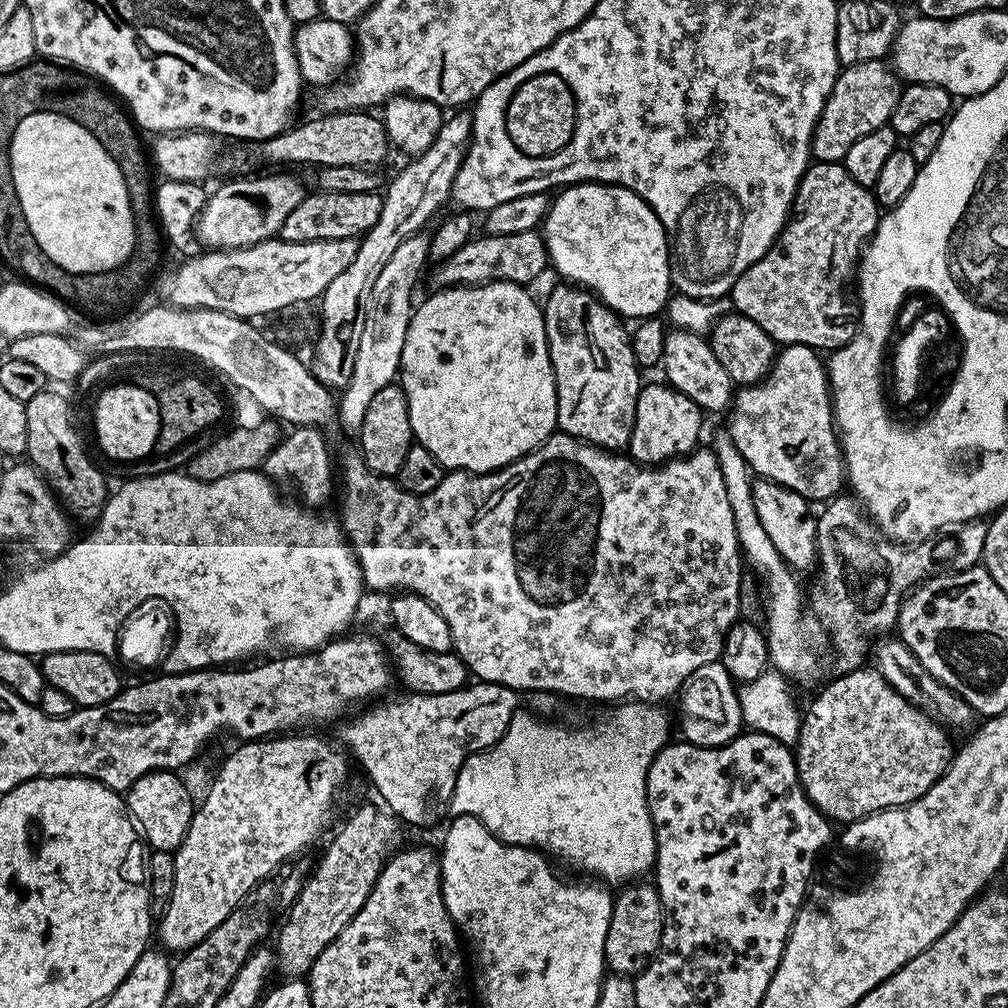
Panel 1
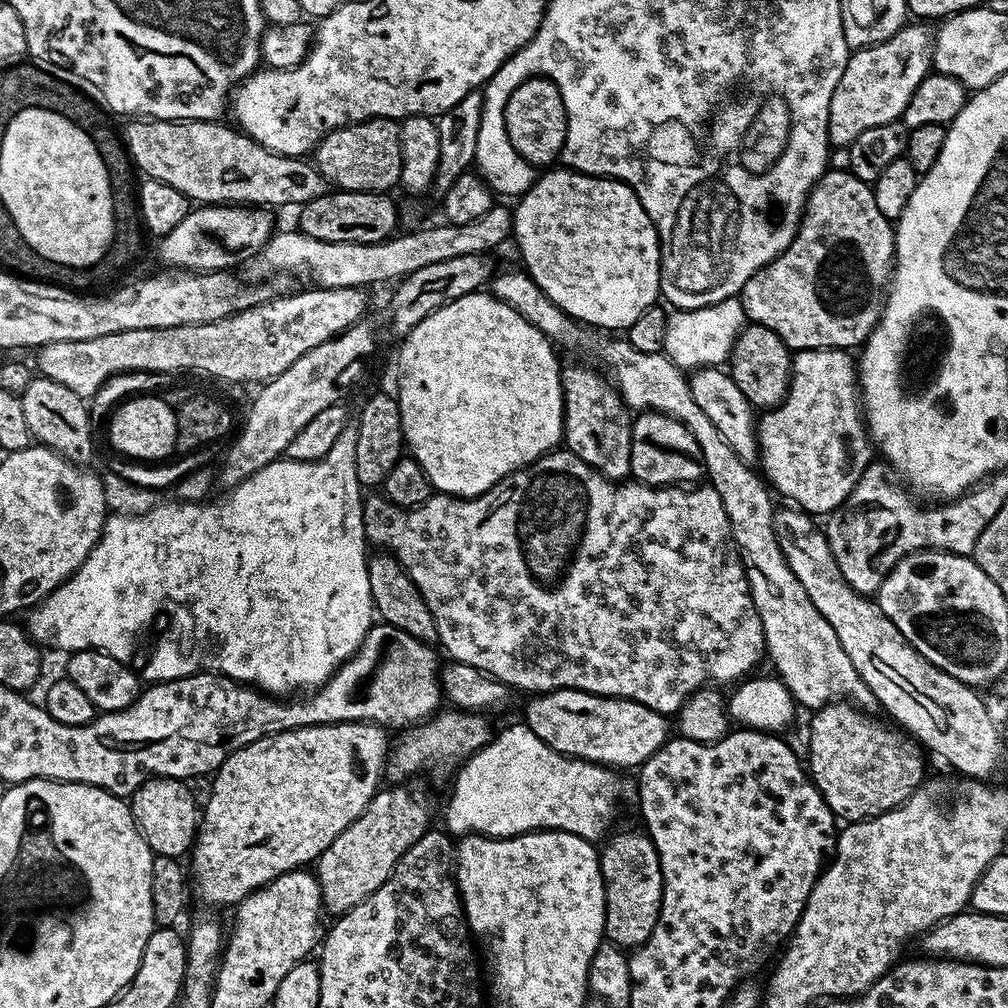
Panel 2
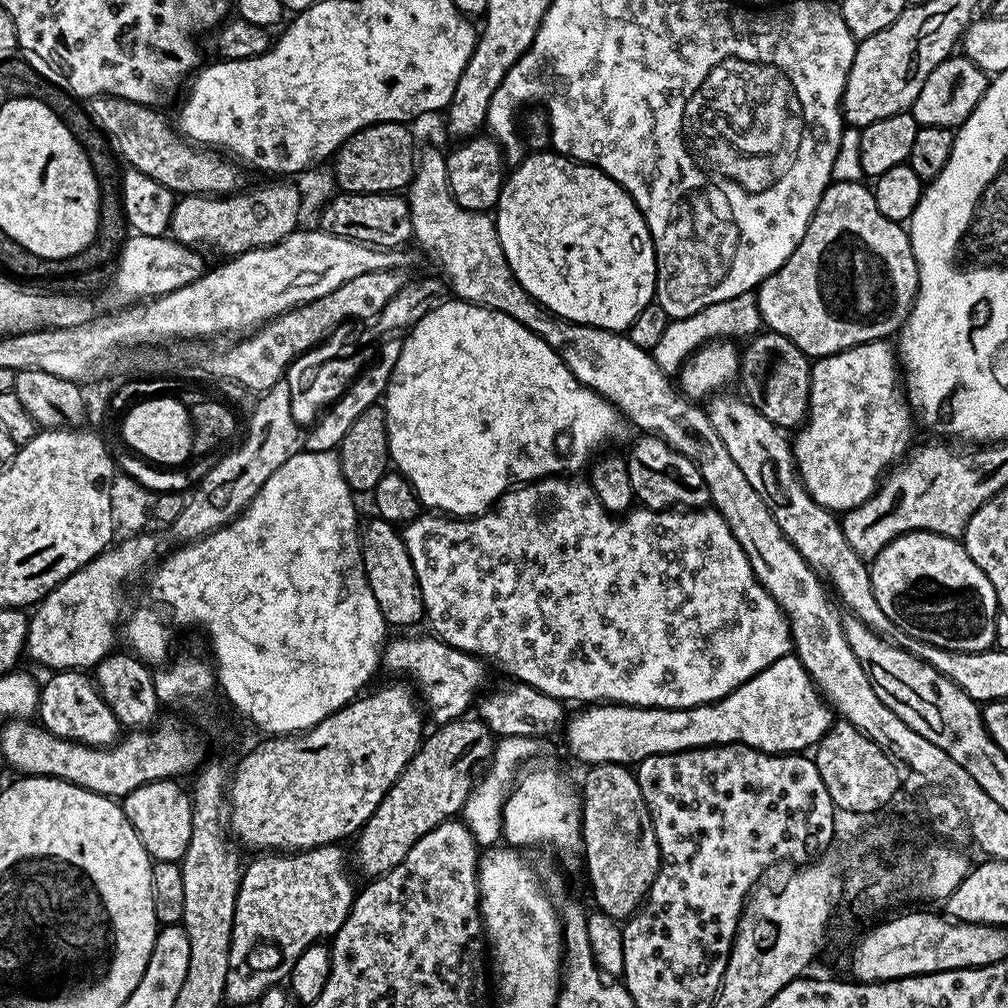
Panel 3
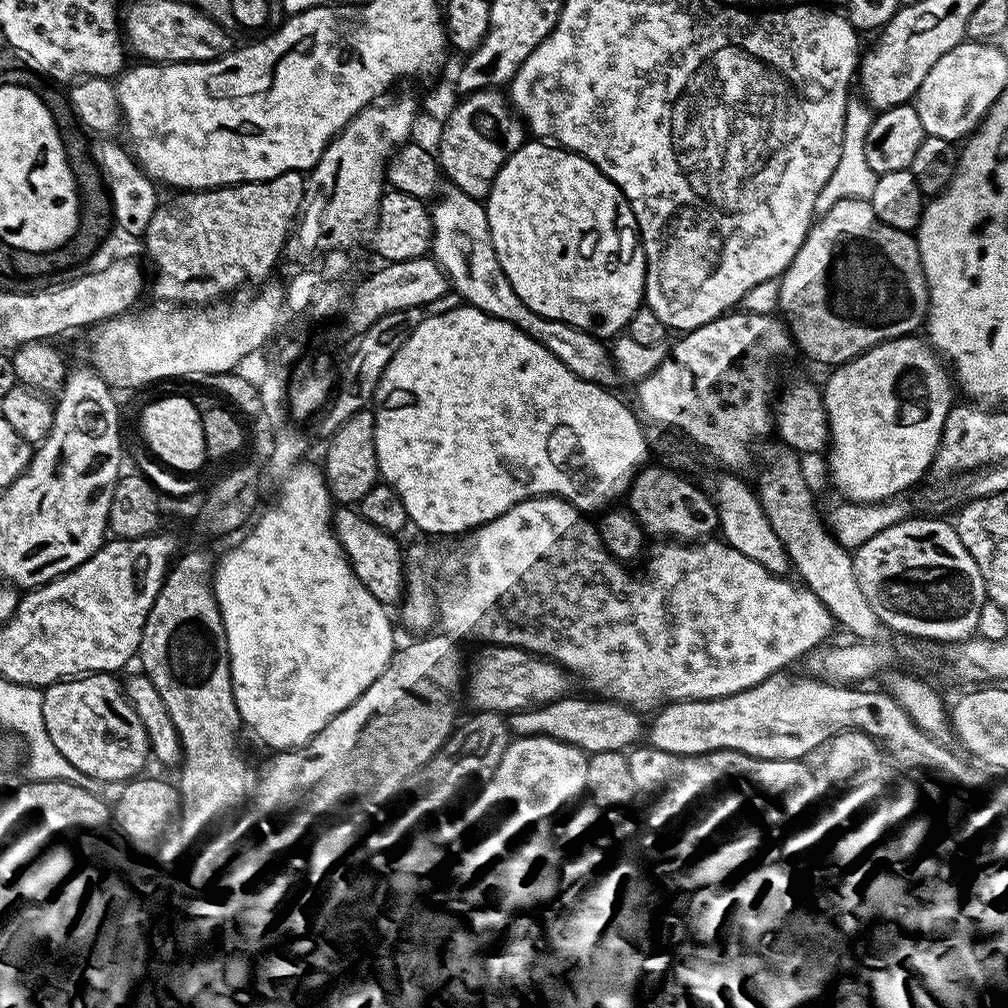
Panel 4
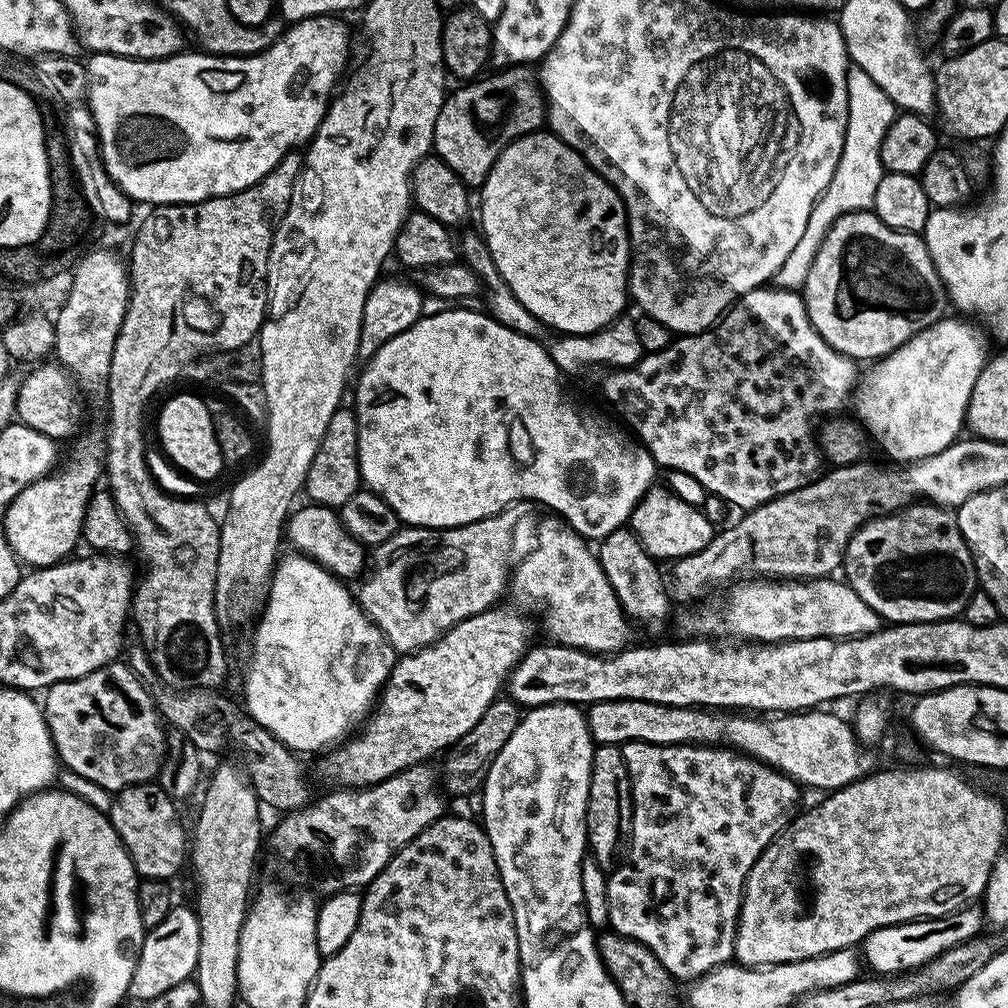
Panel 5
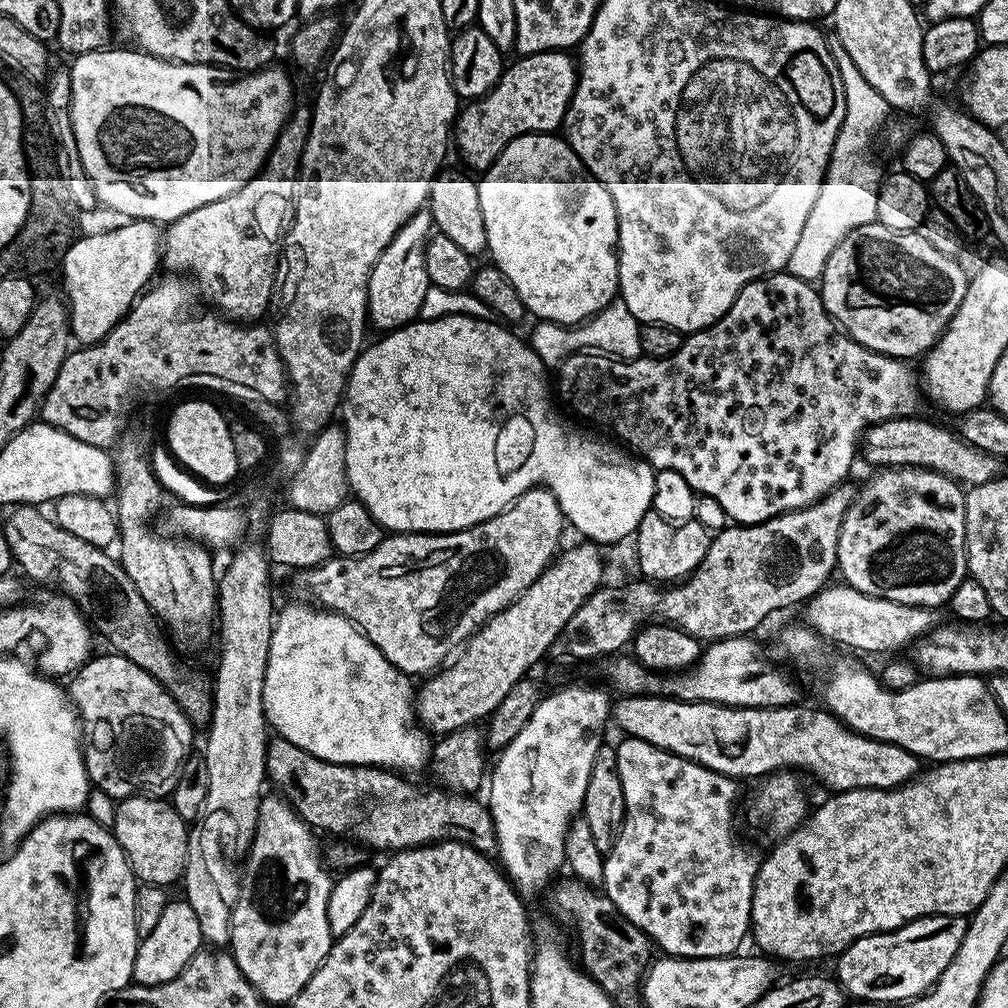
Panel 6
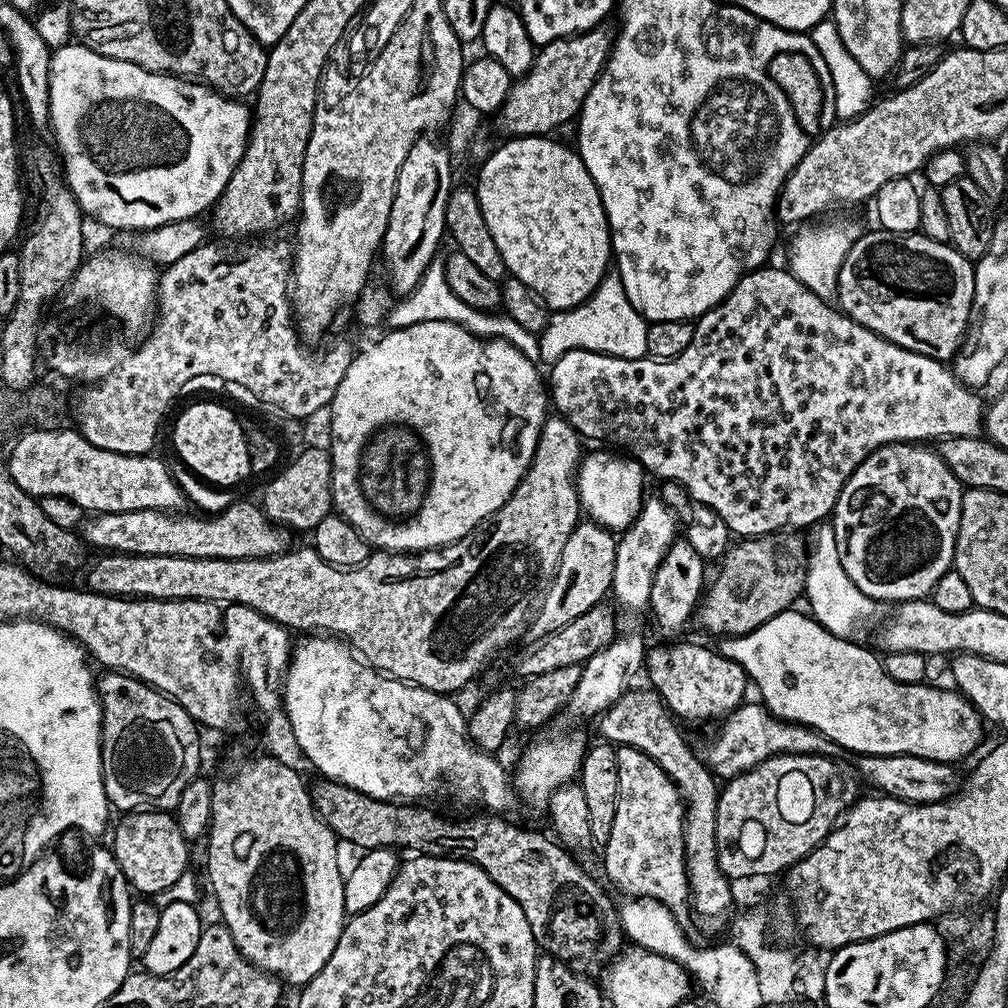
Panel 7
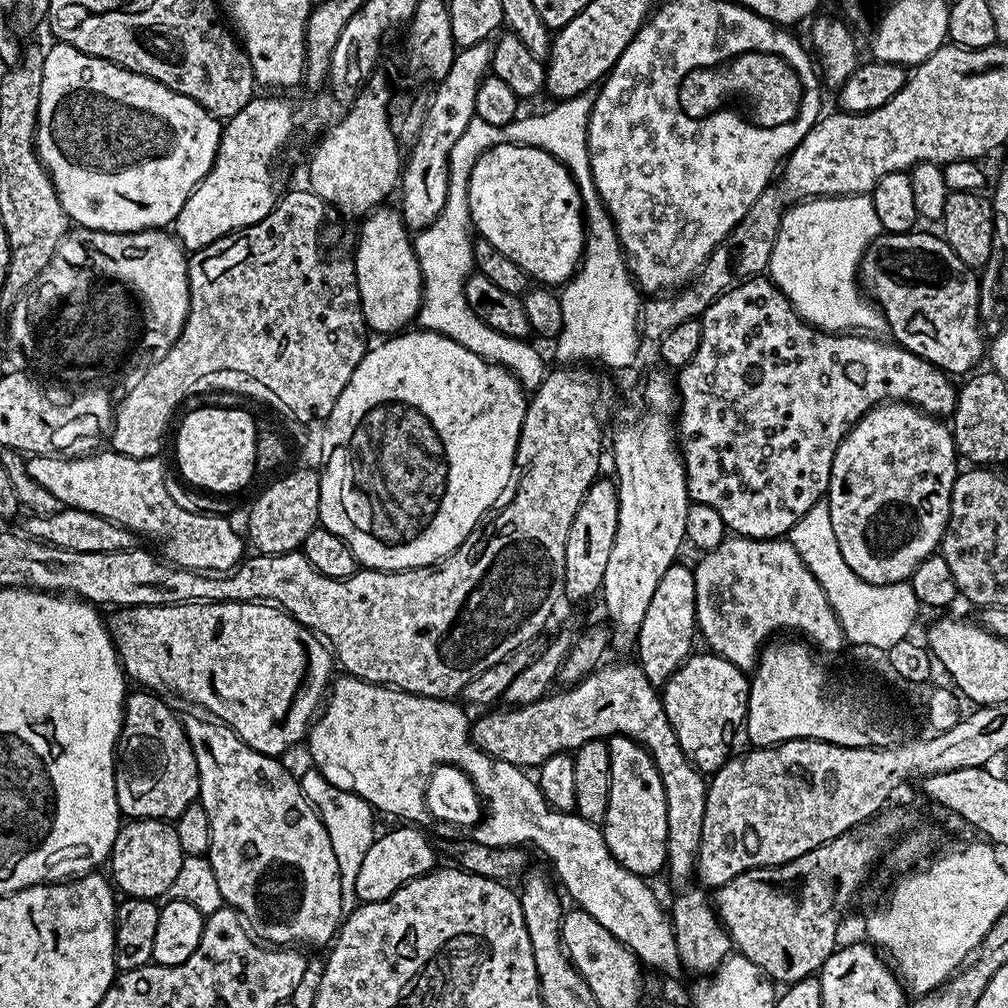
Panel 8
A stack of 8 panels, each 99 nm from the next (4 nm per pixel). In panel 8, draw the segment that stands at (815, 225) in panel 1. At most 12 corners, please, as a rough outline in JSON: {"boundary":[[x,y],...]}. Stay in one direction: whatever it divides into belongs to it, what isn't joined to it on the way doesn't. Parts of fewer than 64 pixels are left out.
{"boundary":[[877,236],[858,283],[953,377],[986,356],[980,281],[944,239]]}

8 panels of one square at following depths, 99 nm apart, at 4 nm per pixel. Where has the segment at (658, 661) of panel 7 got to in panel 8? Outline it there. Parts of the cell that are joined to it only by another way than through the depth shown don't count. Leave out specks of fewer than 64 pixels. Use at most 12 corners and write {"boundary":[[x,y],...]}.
{"boundary":[[711,650],[662,685],[678,746],[705,774],[730,759],[751,683]]}

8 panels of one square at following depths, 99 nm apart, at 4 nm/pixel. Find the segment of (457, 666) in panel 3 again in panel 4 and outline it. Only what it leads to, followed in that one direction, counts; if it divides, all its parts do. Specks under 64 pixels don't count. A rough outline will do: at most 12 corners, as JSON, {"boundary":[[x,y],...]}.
{"boundary":[[484,646],[466,668],[476,712],[541,708],[569,691],[554,660]]}

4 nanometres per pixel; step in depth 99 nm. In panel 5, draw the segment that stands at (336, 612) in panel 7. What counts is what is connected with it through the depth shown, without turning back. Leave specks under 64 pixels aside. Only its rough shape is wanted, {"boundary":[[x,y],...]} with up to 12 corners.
{"boundary":[[515,511],[404,526],[360,609],[397,653],[505,595]]}

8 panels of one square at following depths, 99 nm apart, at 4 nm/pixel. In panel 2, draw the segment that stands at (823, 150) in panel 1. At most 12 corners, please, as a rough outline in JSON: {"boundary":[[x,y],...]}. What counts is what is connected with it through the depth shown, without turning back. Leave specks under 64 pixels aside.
{"boundary":[[908,22],[855,49],[830,98],[828,142],[903,117],[933,71],[933,29]]}

